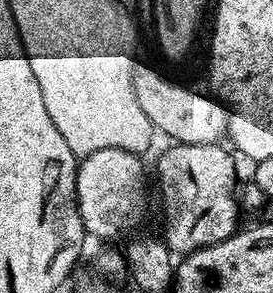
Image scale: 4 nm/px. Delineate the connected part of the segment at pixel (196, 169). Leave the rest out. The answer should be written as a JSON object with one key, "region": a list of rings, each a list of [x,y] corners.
{"region":[[[179,142],[167,147],[158,158],[158,190],[162,193],[166,246],[175,255],[185,256],[202,246],[228,240],[228,236],[236,233],[240,226],[240,207],[236,193],[240,186],[240,177],[238,178],[238,170],[234,167],[235,155],[225,145],[216,142]]]}

